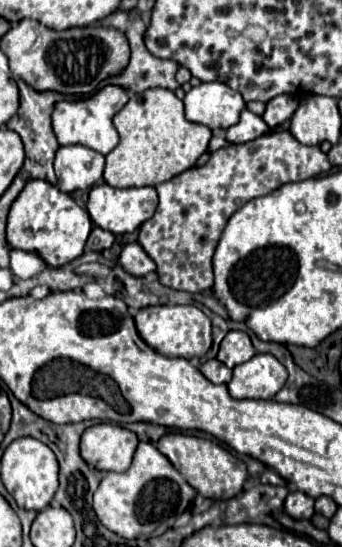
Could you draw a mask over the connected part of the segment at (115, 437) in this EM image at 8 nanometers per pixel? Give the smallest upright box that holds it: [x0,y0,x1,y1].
[80,423,136,471]

